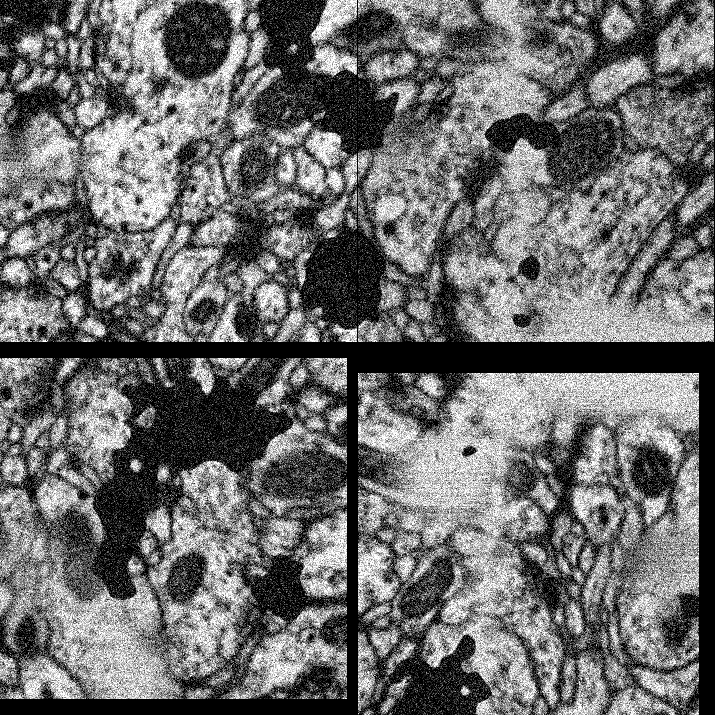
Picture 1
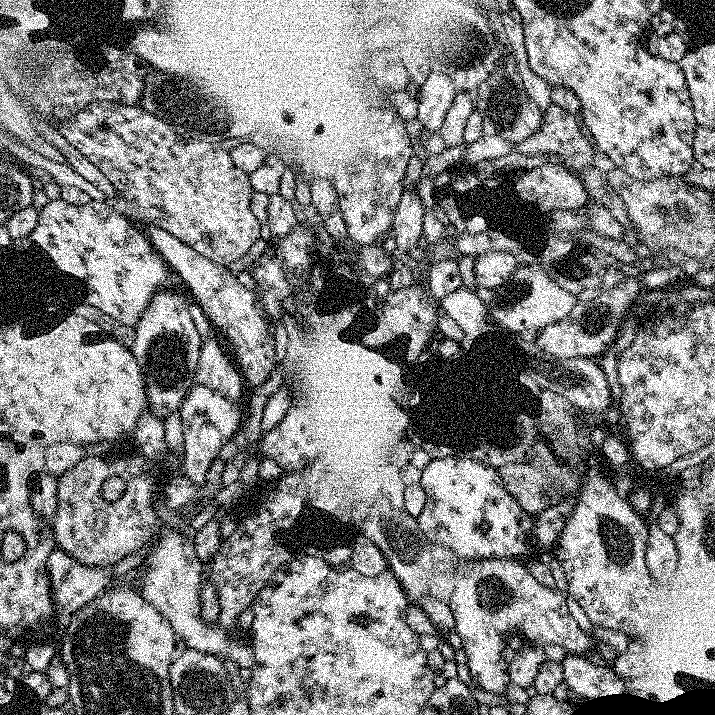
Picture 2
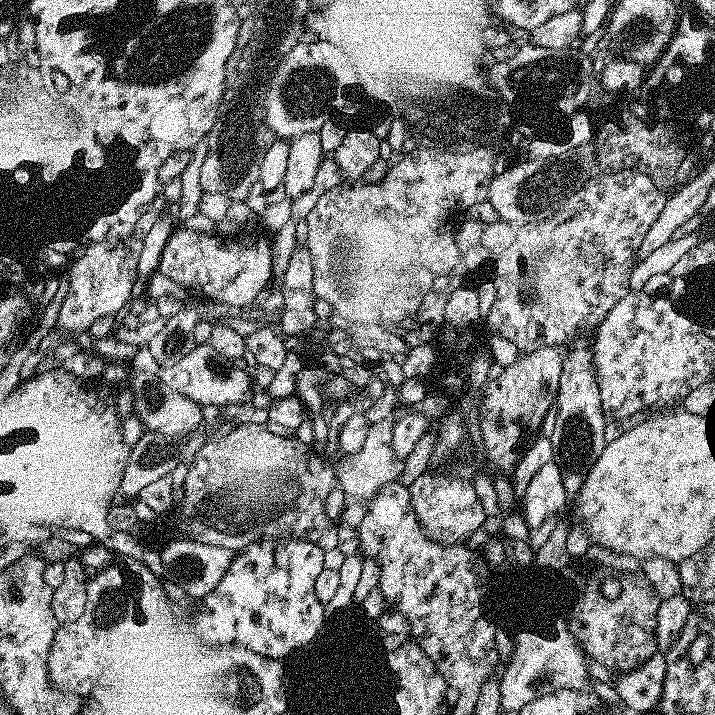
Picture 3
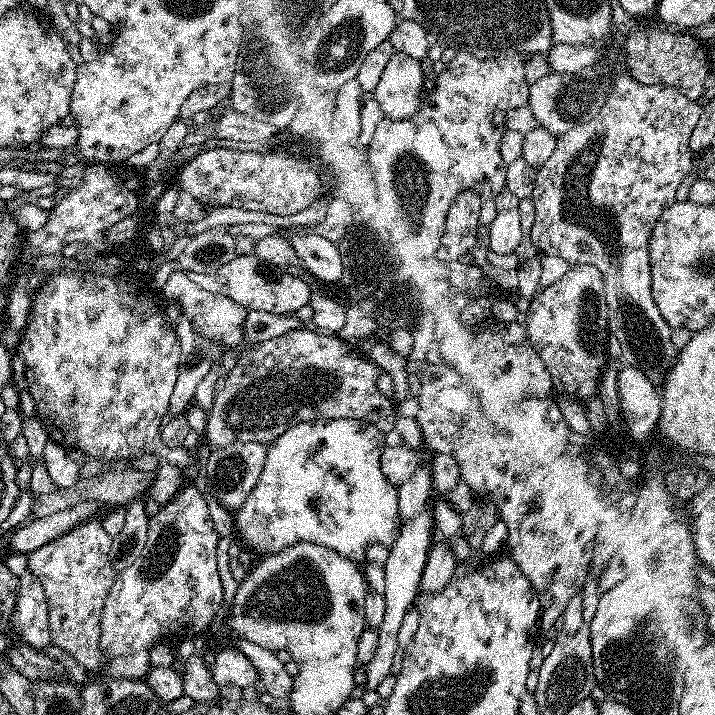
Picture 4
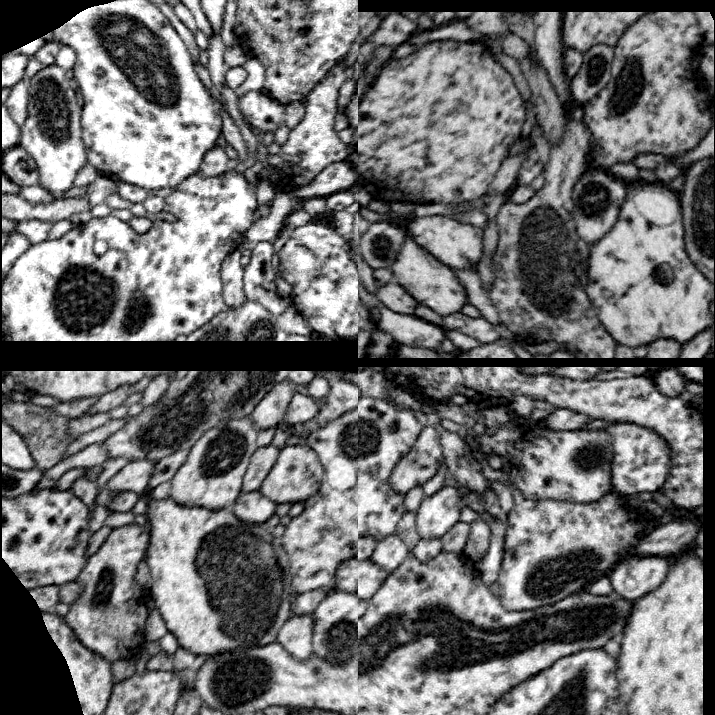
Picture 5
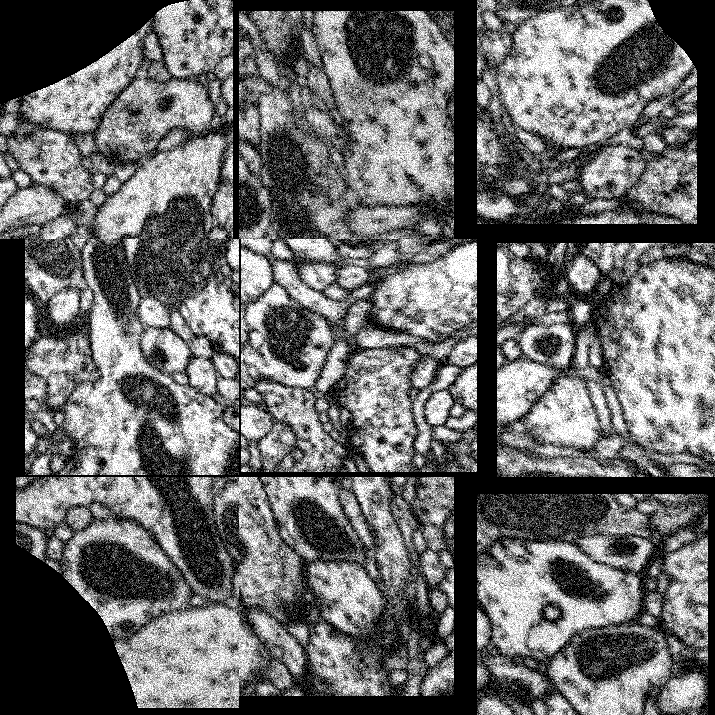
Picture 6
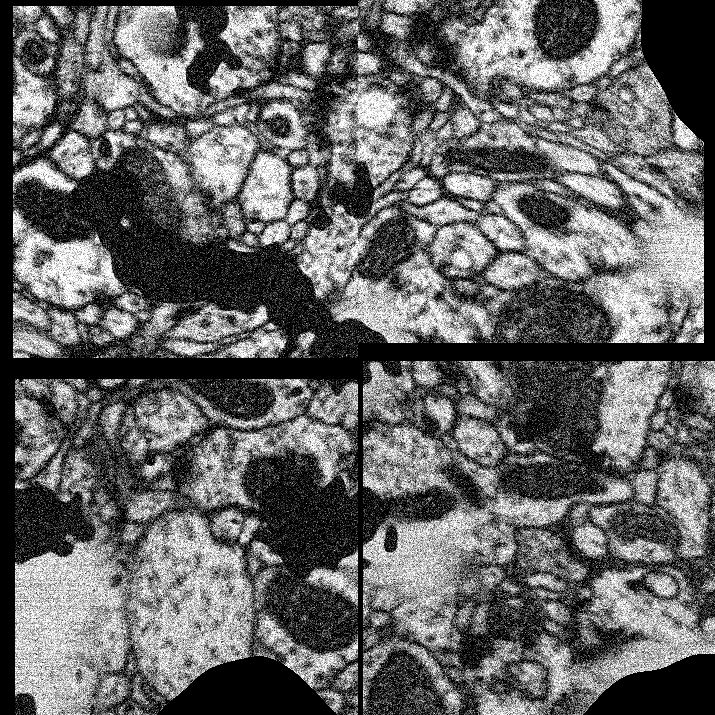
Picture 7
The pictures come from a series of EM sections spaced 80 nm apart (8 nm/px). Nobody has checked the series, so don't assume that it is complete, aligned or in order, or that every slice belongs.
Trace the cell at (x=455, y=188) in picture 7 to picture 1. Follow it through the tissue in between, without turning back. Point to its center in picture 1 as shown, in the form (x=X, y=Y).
(x=311, y=176)

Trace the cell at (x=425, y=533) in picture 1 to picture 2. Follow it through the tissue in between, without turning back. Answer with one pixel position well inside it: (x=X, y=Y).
(x=391, y=486)

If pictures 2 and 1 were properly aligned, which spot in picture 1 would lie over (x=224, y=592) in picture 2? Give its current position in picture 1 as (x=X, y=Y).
(x=556, y=683)

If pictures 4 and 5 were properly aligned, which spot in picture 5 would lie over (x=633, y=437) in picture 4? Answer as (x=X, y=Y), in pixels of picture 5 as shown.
(x=673, y=551)

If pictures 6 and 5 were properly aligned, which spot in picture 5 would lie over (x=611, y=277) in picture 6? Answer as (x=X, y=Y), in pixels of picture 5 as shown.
(x=348, y=155)

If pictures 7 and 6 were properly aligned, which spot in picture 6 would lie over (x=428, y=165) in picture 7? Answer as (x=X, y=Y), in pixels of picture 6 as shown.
(x=355, y=262)

